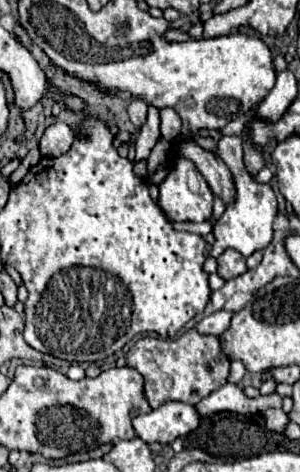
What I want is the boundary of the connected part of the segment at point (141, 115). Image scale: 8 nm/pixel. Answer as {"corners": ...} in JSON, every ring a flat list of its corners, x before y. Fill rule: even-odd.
{"corners":[[131,100,129,104,129,118,135,126,143,126,147,120,147,104,143,100]]}

